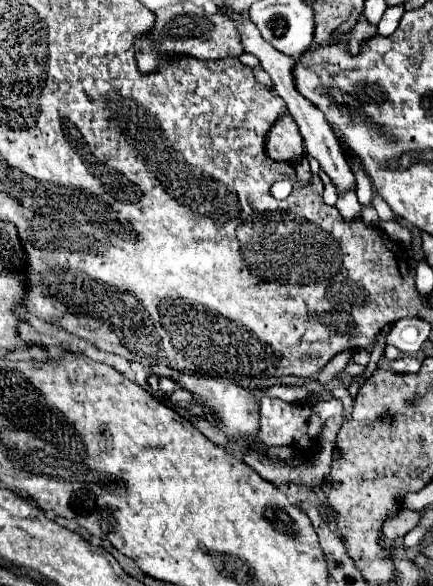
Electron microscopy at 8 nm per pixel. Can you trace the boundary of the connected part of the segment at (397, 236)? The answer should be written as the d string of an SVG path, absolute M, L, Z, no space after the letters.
M381 222L379 226L381 226L381 230L383 230L391 240L401 242L401 244L409 244L409 242L411 242L411 232L409 232L409 228L405 228L405 226L397 224L397 222Z

